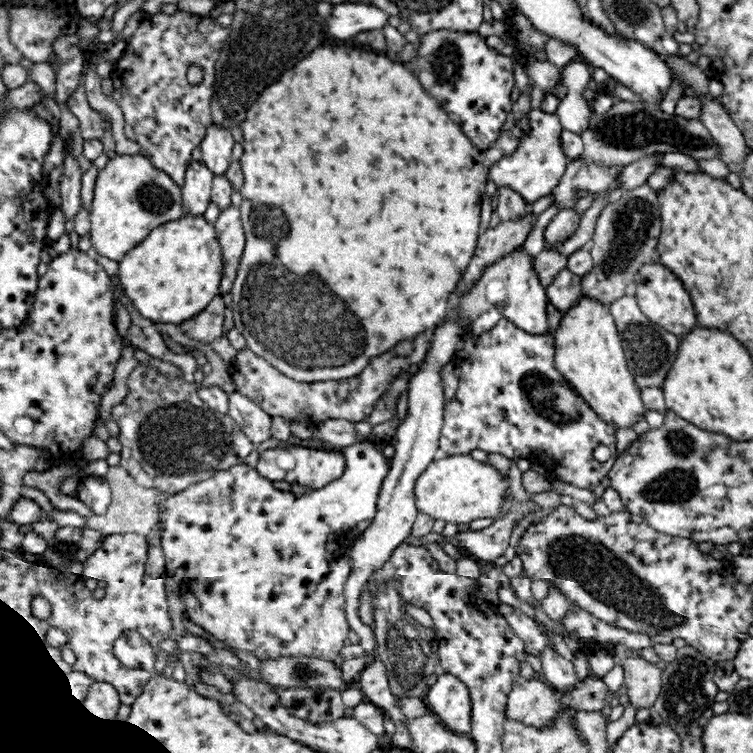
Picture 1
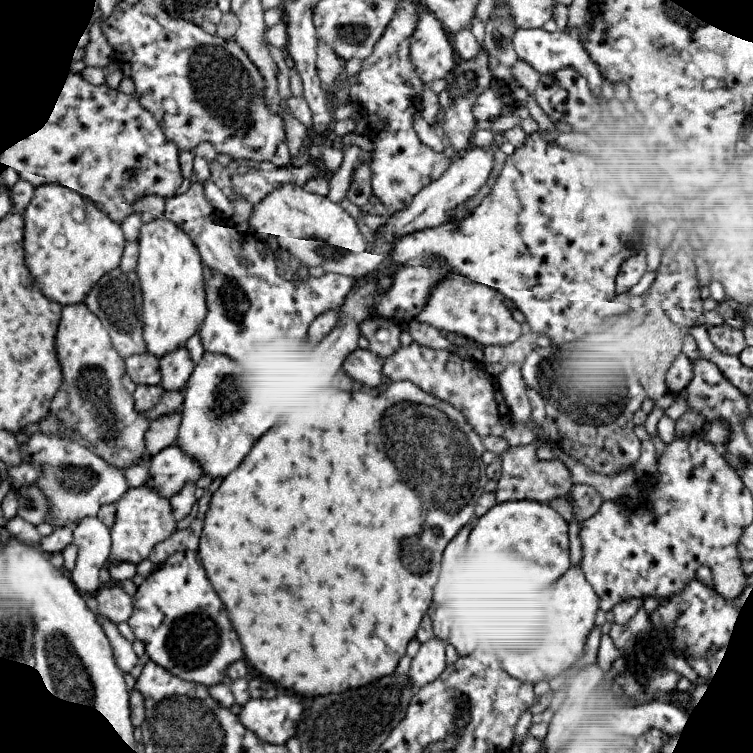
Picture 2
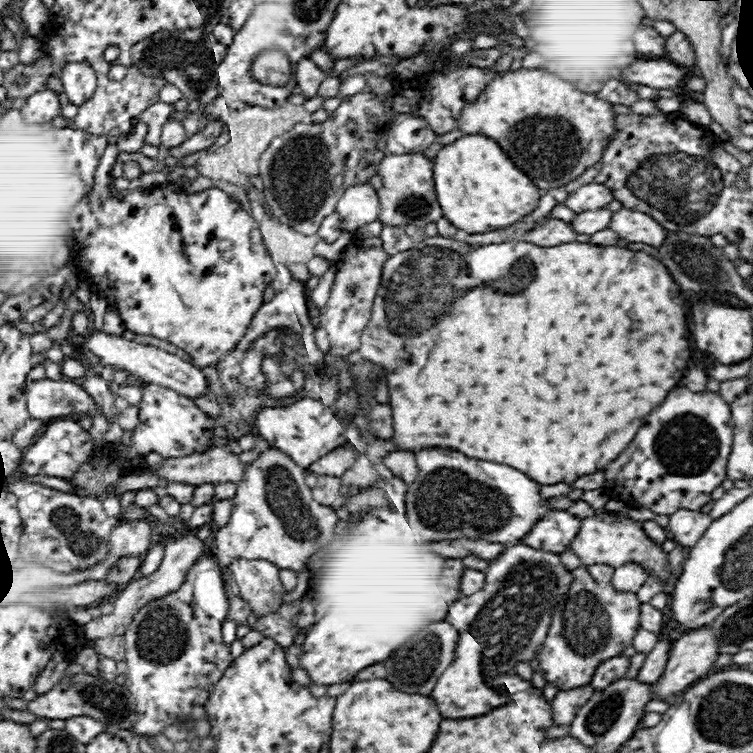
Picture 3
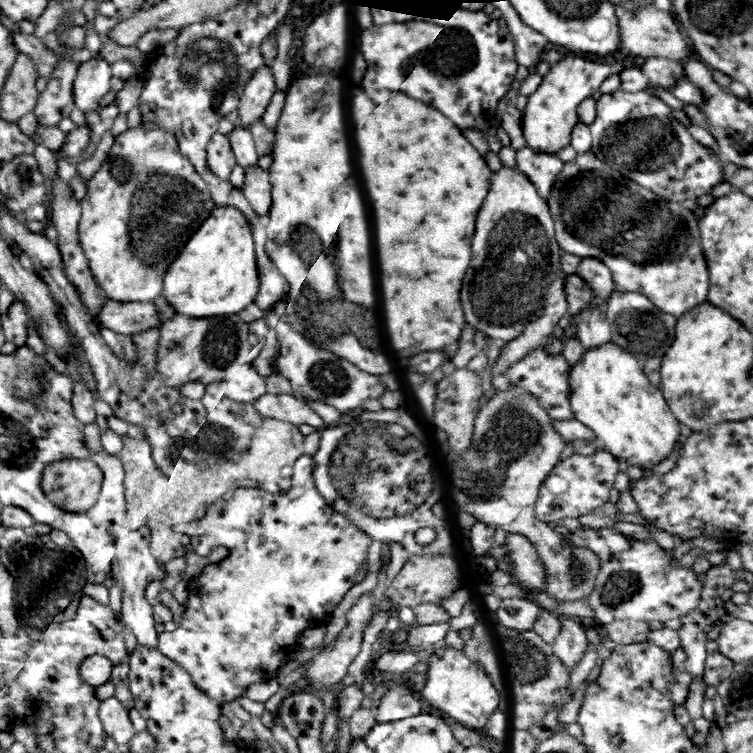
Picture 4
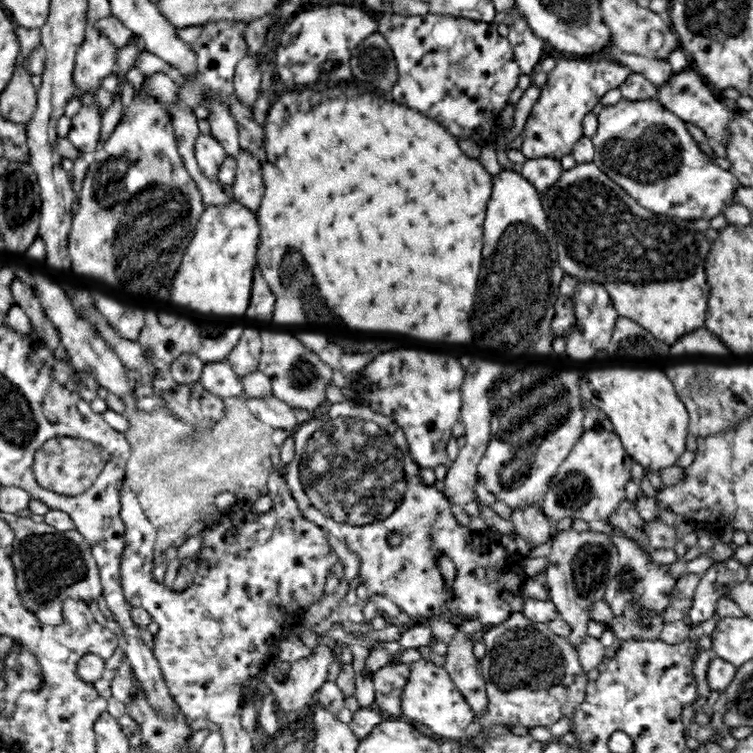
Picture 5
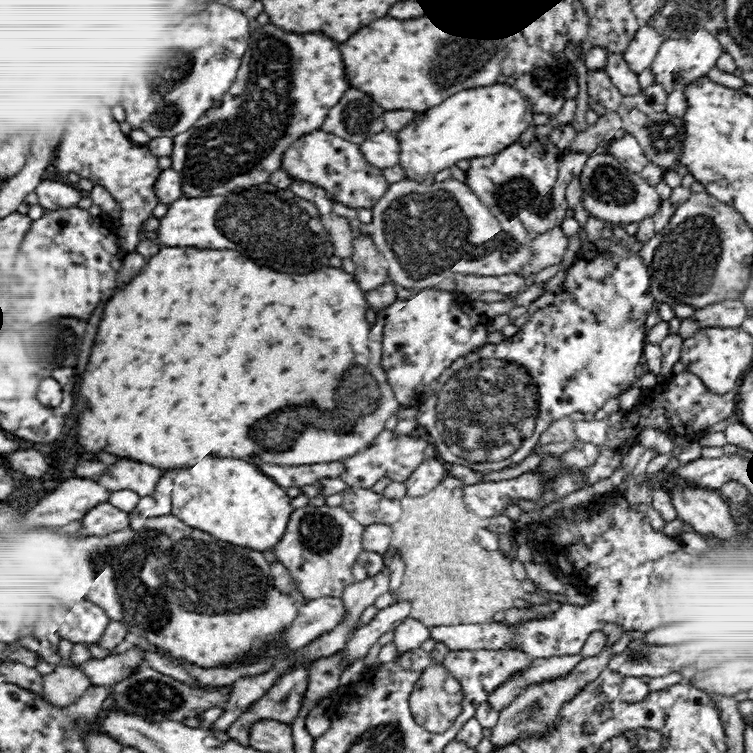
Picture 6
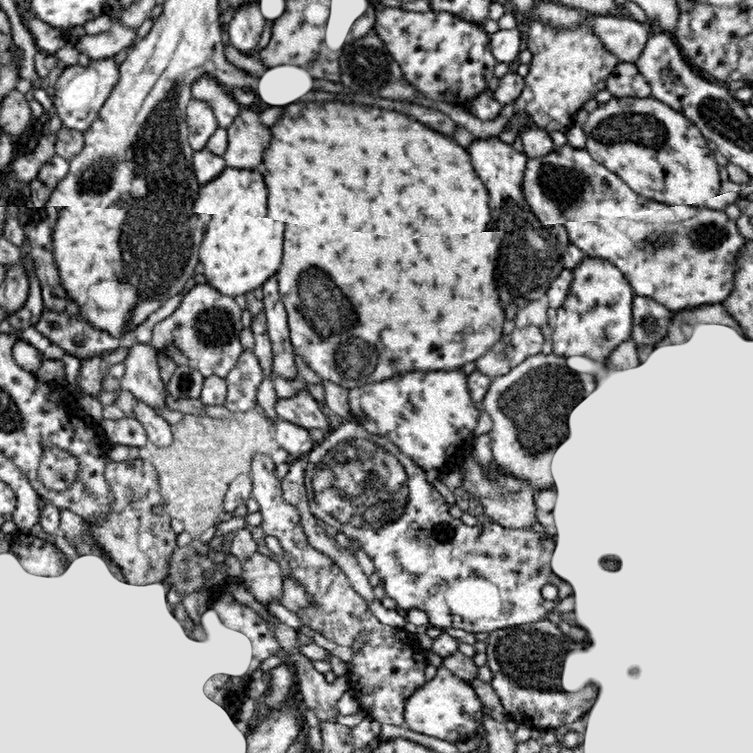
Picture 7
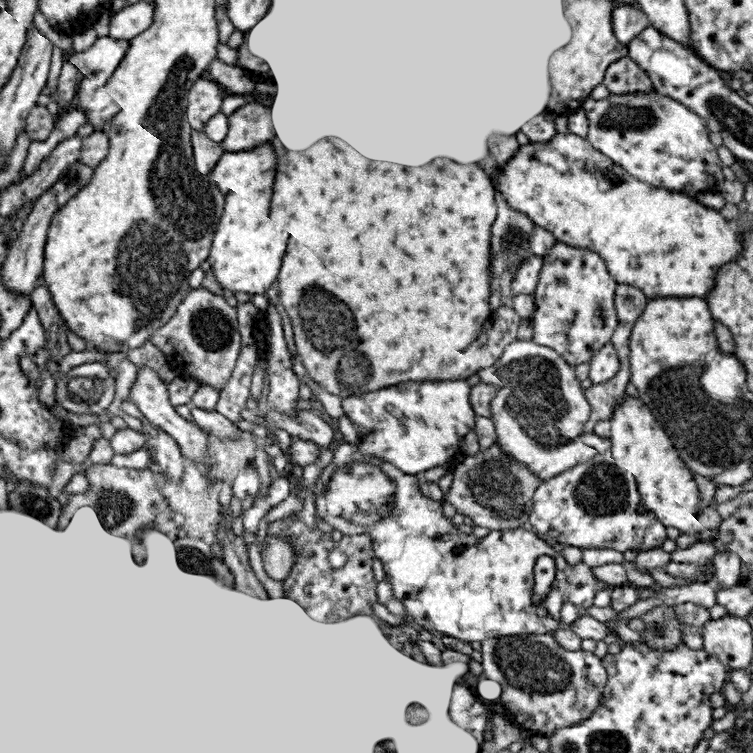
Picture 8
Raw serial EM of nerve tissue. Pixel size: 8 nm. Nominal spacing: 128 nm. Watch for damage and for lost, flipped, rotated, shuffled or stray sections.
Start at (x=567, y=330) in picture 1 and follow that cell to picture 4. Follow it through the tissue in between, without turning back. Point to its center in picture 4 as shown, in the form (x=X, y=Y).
(x=608, y=390)

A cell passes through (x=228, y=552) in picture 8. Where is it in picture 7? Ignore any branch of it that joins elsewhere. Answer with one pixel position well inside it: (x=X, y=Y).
(x=317, y=694)

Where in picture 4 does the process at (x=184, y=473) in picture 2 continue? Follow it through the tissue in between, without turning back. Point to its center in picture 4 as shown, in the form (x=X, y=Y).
(x=543, y=168)

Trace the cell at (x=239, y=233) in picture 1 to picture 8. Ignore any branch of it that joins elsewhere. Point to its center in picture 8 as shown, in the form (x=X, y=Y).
(x=253, y=125)

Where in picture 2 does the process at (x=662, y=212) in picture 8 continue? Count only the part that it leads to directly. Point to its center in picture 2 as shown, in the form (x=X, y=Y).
(x=92, y=373)

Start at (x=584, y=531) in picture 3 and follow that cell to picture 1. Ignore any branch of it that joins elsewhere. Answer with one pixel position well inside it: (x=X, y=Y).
(x=534, y=171)

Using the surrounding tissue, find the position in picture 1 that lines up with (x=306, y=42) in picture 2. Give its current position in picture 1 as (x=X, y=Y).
(x=569, y=662)

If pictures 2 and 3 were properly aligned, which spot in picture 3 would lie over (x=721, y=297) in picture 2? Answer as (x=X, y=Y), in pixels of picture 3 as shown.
(x=178, y=89)

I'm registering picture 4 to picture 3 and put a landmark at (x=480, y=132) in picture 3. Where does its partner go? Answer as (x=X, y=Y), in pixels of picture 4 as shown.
(x=149, y=276)

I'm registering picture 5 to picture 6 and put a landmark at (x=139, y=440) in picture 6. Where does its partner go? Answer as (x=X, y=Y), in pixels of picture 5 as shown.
(x=288, y=170)

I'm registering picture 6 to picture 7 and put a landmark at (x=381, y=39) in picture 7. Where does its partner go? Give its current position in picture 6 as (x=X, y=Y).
(x=37, y=324)

